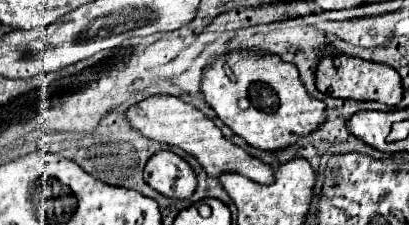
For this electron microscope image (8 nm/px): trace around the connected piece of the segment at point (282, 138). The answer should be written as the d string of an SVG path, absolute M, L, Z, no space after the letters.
M231 52L221 56L203 70L203 96L237 136L267 152L295 144L299 136L315 132L327 120L325 102L307 94L297 68L271 54Z

